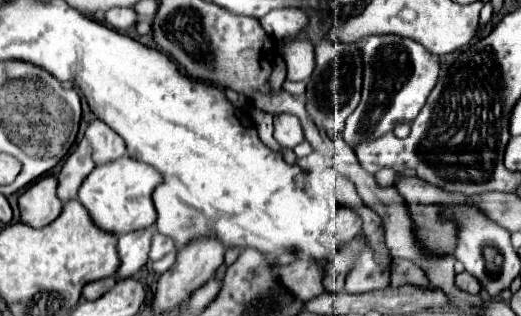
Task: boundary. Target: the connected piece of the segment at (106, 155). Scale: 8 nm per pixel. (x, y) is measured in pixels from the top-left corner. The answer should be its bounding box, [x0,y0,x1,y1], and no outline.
[85,120,125,166]

